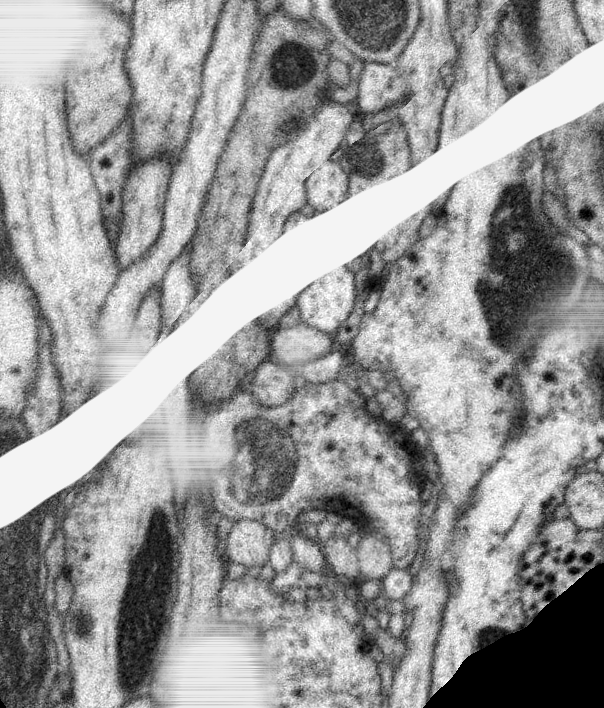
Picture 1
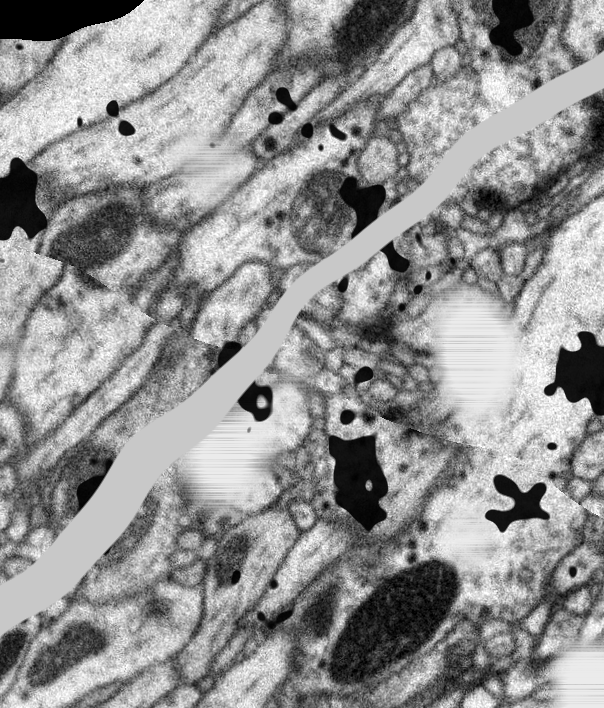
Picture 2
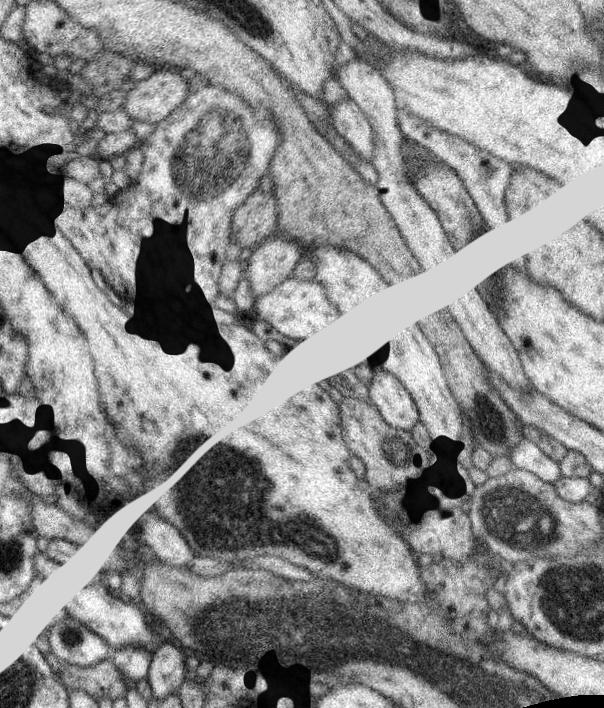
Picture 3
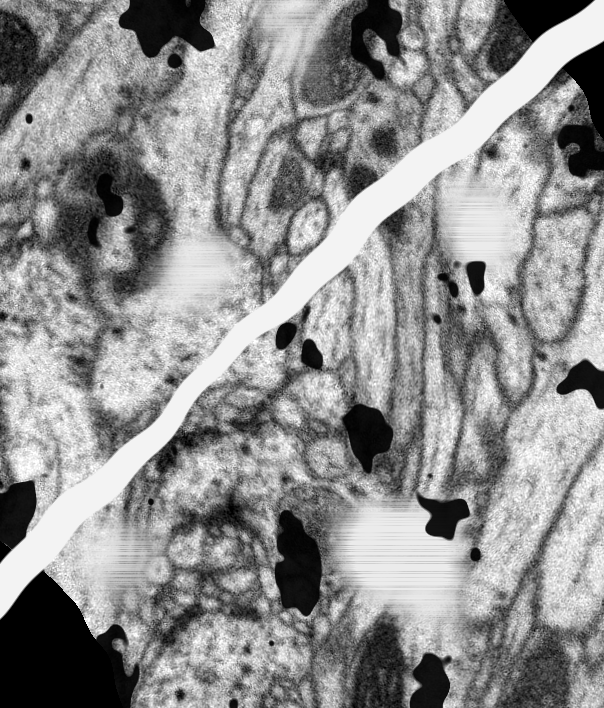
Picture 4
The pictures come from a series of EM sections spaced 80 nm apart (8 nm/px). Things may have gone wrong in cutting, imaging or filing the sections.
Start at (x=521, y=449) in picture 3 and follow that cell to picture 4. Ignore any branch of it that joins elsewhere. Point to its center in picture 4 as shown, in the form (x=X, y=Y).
(x=410, y=65)

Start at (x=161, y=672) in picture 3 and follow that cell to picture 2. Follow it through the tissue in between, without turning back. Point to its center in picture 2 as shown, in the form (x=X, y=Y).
(x=477, y=707)

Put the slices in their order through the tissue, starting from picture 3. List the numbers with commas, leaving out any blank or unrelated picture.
3, 1, 4, 2

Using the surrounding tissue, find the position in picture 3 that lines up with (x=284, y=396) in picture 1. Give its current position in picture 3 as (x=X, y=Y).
(x=227, y=230)

